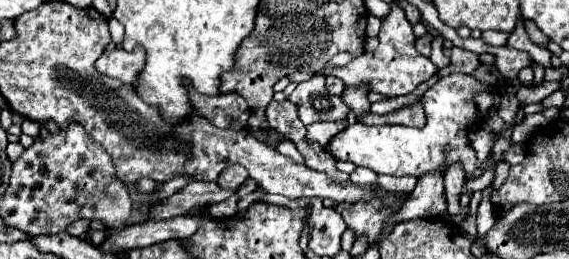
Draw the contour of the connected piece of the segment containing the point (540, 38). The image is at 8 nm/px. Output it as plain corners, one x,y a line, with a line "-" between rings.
526,20
526,32
528,32
528,36
530,36
530,40
534,44
538,44
538,46
546,46
548,44
548,38
540,30
536,30
536,24
528,24
528,20

